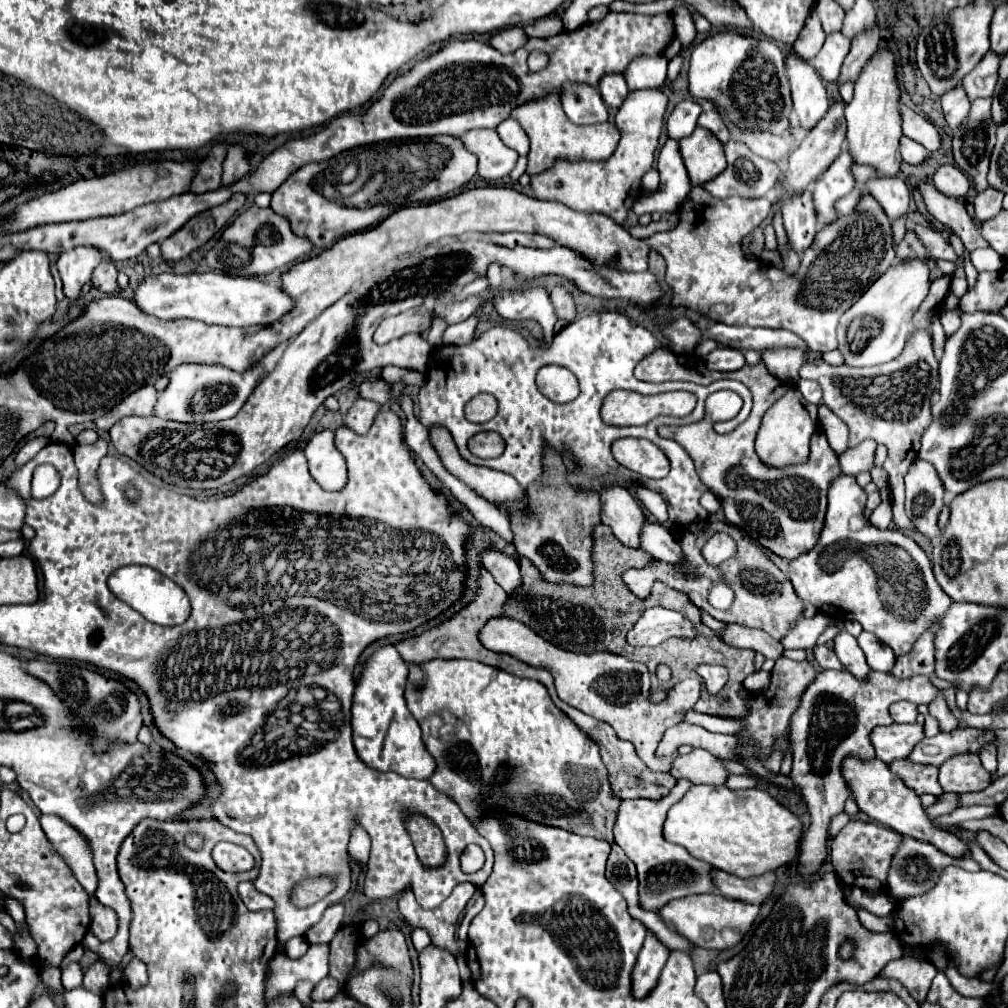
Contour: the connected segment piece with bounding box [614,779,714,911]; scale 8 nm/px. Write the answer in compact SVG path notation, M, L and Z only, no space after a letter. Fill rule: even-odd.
M680 779L678 785L670 791L670 795L652 801L652 799L628 799L622 801L616 815L614 839L626 851L626 855L634 861L640 879L640 901L648 911L658 911L664 903L672 899L680 899L692 893L712 893L712 881L708 879L708 871L712 869L708 863L694 859L684 847L672 845L662 837L662 823L666 819L668 809L690 789L686 779ZM684 863L684 871L678 871Z

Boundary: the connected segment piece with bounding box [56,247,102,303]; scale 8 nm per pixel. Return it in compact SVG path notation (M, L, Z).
M74 247L72 251L60 255L56 265L64 283L64 295L70 299L70 303L78 301L82 295L82 285L90 281L90 275L100 265L100 261L100 251L92 247Z

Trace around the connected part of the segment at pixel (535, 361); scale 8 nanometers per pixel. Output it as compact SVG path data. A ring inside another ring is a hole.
M617 311L594 312L584 319L578 319L578 321L570 323L568 327L564 327L554 337L550 347L540 345L536 349L532 349L528 345L528 341L514 329L492 327L492 329L484 331L480 337L476 337L470 345L462 345L462 347L446 345L436 351L434 359L438 359L438 363L430 365L430 369L426 373L428 381L418 393L418 403L420 403L418 419L426 427L432 427L434 423L444 425L452 433L452 437L458 445L458 451L466 461L508 473L508 475L514 476L522 489L528 489L530 483L534 483L536 479L542 479L542 447L548 445L548 447L554 447L556 451L570 449L576 455L582 473L586 473L586 475L618 473L618 475L626 475L634 483L640 483L640 485L660 493L664 503L668 505L670 521L676 525L704 521L704 519L708 519L708 511L700 507L698 499L704 491L708 491L708 487L704 487L704 483L700 483L700 479L692 467L692 459L688 459L686 451L676 441L662 439L658 435L658 427L660 425L688 425L688 423L704 419L706 397L714 391L730 389L730 391L736 391L744 399L744 407L734 419L716 423L716 433L730 433L742 421L746 421L746 417L750 415L752 395L746 385L742 385L738 381L730 381L730 379L720 379L720 383L712 383L708 387L696 385L696 383L686 383L686 381L666 381L666 383L638 381L634 377L636 363L658 347L660 347L660 339L654 333L650 333L648 329L644 329L640 325L632 325L624 315L620 315ZM550 363L562 365L578 377L578 383L580 383L578 399L560 405L560 403L550 401L542 393L538 393L534 377L540 367L550 365ZM614 389L630 389L630 391L646 393L646 395L682 389L682 391L694 393L698 397L698 403L696 403L696 409L682 419L680 417L660 417L660 419L652 419L644 427L608 427L600 419L600 407L602 407L604 397ZM478 393L492 393L498 399L496 417L490 419L488 423L480 423L480 425L470 423L464 417L464 405ZM480 431L496 431L506 441L506 449L498 459L478 459L468 451L468 445L466 445L468 439ZM622 437L642 437L642 439L648 439L654 445L658 445L670 461L670 473L660 481L652 481L648 477L642 477L638 473L624 469L618 461L614 461L614 457L610 453L610 445Z

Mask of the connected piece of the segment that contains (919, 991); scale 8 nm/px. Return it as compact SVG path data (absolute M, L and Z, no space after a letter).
M910 957L890 961L880 971L882 977L900 981L918 1003L922 1003L926 999L928 987L932 983L932 979L936 977L936 973L938 973L938 969L930 961L918 961L918 959L910 959Z

